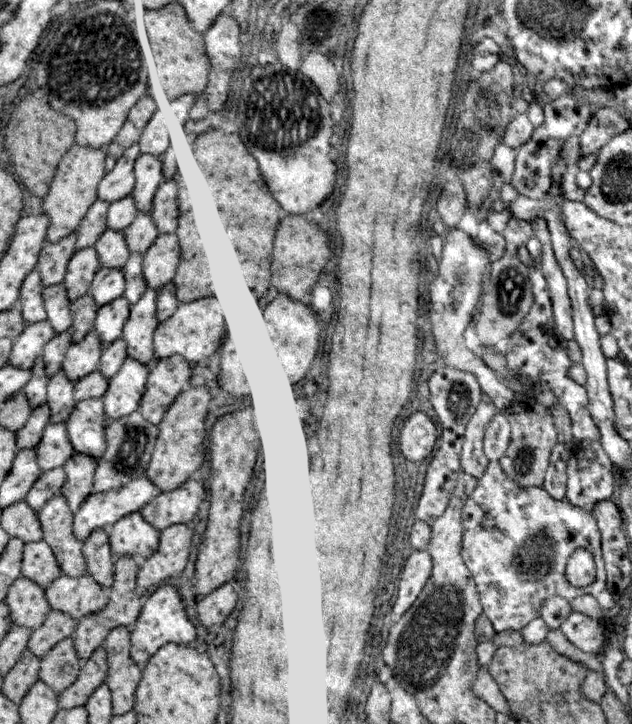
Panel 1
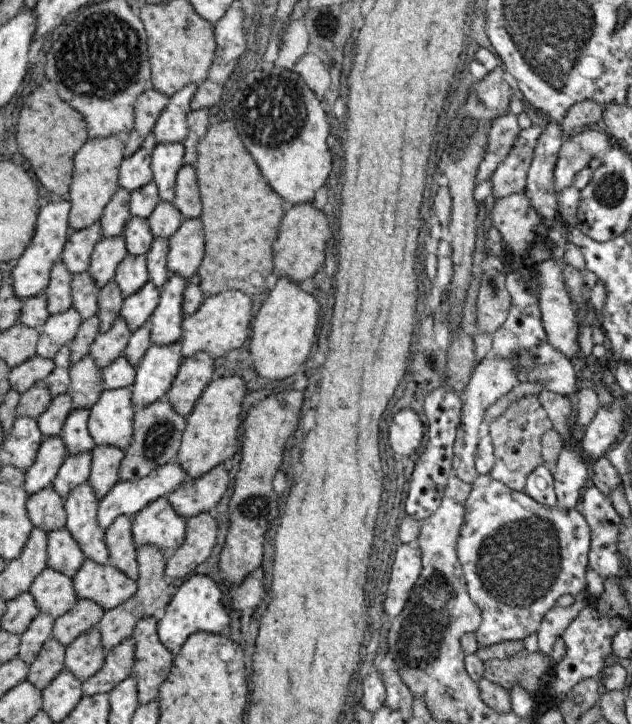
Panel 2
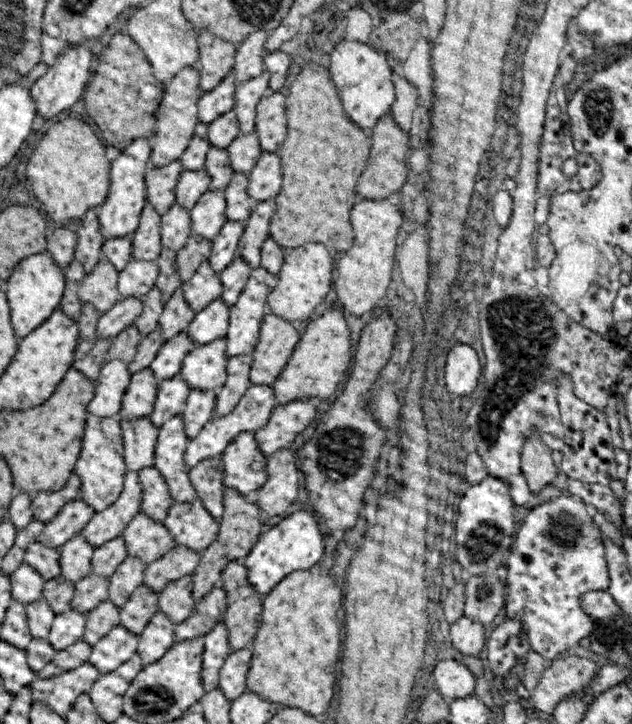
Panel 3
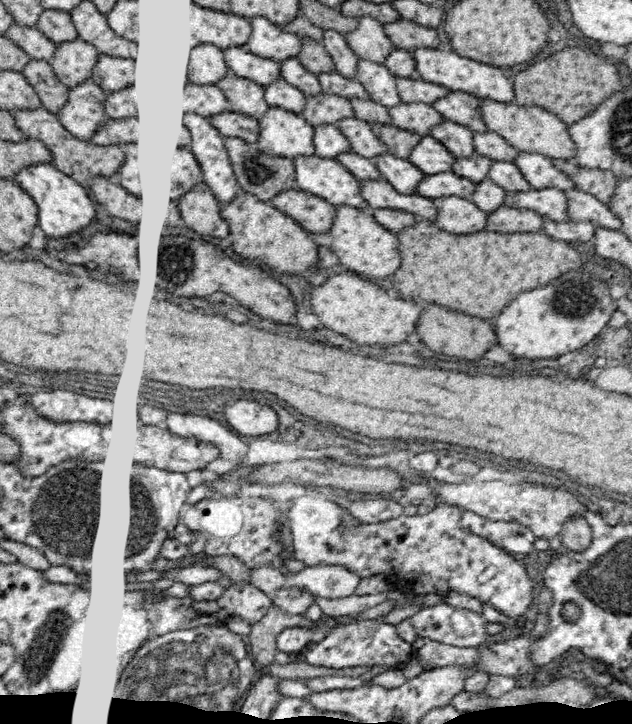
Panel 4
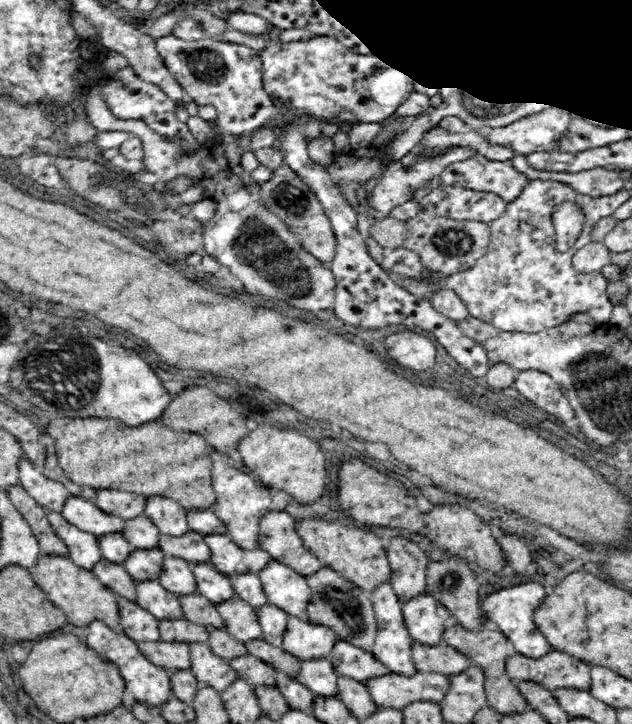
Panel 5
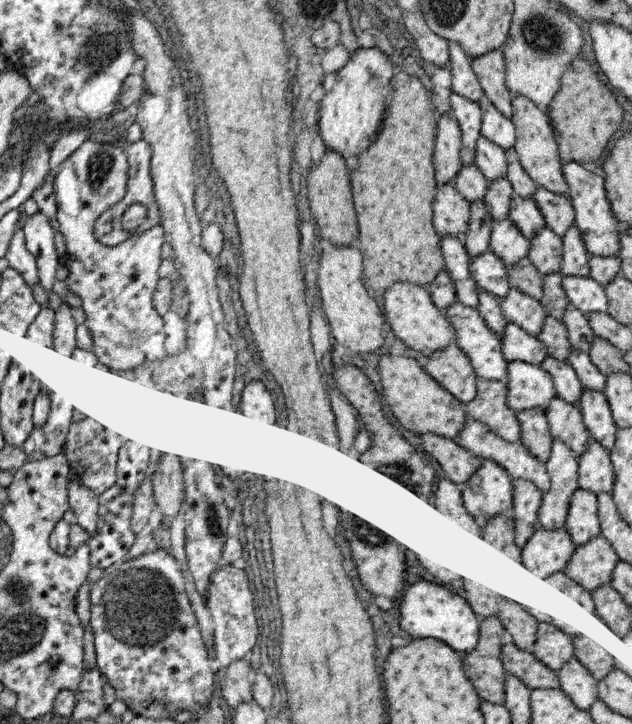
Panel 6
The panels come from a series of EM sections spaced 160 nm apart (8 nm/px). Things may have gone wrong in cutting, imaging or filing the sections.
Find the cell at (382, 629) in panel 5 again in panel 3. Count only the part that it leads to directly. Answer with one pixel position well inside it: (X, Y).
(255, 407)

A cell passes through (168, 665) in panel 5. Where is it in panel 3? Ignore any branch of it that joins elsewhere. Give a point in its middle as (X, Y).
(146, 241)

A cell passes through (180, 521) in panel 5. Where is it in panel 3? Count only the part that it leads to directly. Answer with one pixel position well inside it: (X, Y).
(265, 181)

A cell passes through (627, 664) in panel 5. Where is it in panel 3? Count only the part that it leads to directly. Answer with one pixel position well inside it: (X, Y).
(294, 655)

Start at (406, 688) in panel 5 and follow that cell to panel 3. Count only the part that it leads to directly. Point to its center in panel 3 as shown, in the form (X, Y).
(172, 439)

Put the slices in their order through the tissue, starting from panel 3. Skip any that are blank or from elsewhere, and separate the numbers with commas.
3, 6, 4, 2, 1, 5

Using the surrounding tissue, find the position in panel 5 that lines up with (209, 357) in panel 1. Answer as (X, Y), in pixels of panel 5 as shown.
(270, 484)

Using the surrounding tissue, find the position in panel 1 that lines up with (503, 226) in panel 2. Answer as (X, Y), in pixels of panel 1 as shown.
(514, 224)

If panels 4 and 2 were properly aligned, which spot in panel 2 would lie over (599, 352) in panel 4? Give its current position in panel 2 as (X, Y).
(327, 78)

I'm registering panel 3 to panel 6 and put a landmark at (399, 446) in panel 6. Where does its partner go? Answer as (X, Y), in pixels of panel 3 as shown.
(318, 422)

